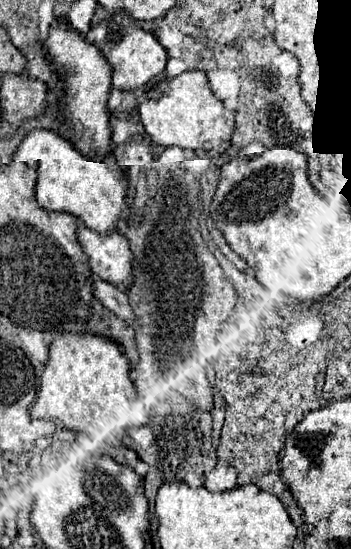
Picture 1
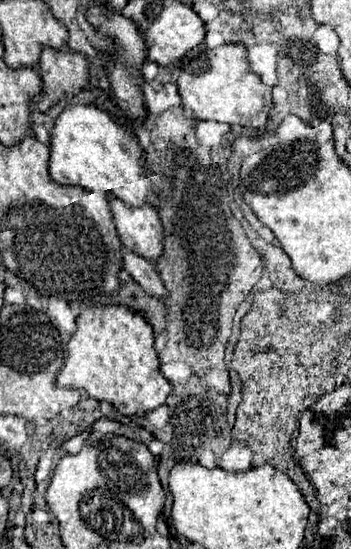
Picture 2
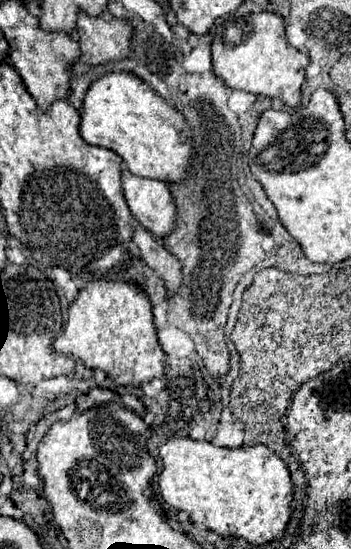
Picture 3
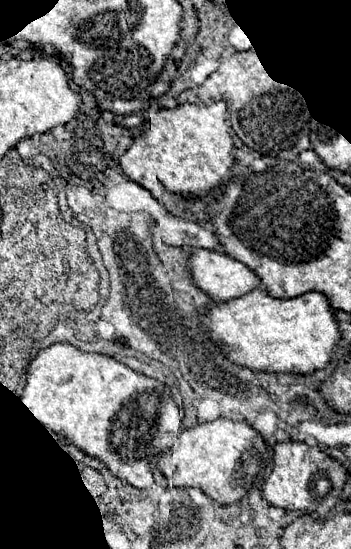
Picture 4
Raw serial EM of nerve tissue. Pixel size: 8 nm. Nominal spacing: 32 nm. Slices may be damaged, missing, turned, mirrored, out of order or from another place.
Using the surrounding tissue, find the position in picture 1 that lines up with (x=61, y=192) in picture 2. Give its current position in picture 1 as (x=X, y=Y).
(x=52, y=219)

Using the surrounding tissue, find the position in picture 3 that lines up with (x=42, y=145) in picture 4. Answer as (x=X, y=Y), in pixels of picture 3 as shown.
(x=219, y=433)

